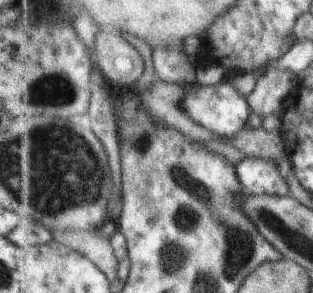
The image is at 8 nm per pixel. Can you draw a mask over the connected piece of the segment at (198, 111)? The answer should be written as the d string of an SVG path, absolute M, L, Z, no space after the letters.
M196 82L184 84L184 88L191 86L194 89L185 89L184 112L188 113L196 122L207 126L211 131L217 132L223 137L240 134L248 126L252 106L250 106L248 98L234 85L225 82L210 86L201 86Z

